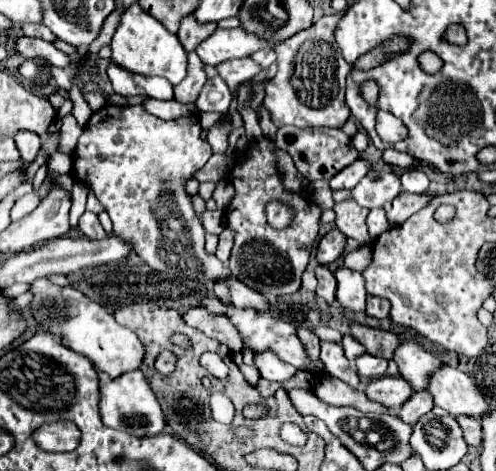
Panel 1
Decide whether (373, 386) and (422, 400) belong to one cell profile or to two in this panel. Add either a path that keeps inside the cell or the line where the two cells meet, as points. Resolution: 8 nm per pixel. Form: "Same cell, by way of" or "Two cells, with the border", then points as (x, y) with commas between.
Two cells, with the border (396, 412), (399, 408), (402, 408), (402, 405), (415, 392)

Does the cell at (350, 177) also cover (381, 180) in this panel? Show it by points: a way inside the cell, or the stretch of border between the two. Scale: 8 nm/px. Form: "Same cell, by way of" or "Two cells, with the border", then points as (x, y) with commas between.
Two cells, with the border (351, 190), (360, 183), (364, 175), (372, 168)

